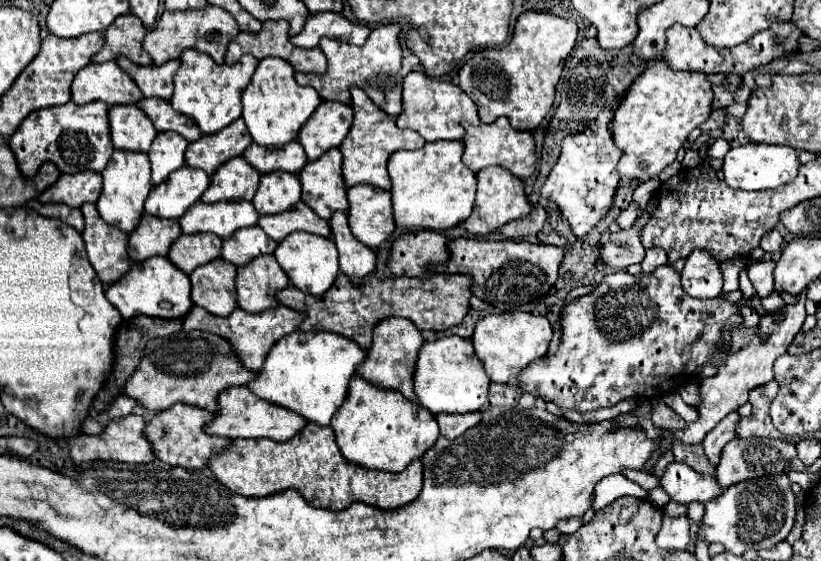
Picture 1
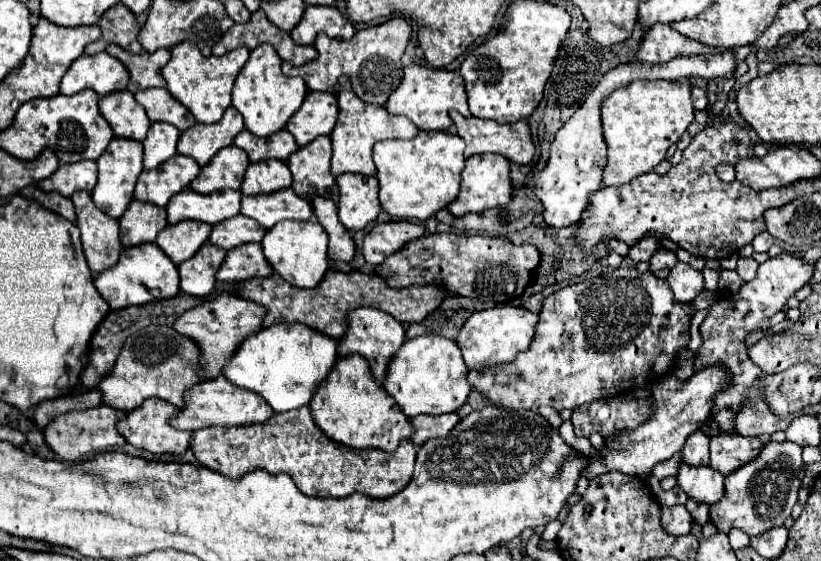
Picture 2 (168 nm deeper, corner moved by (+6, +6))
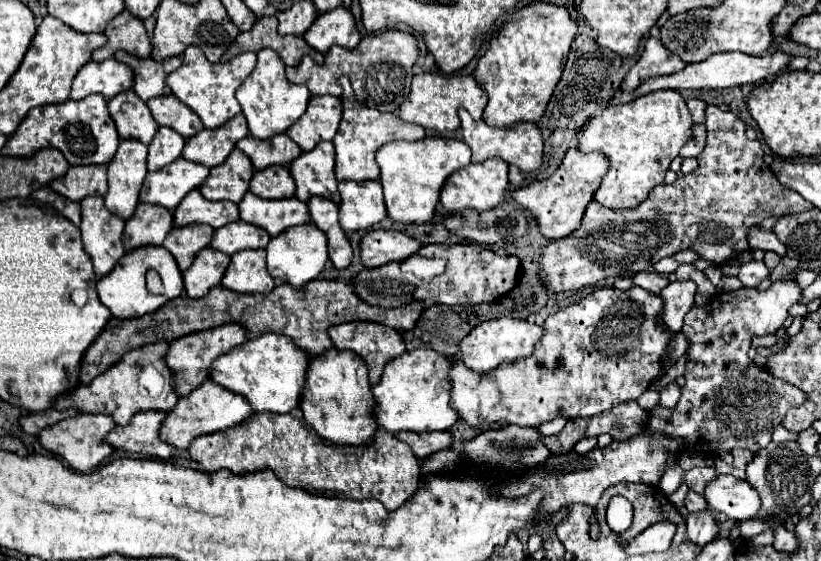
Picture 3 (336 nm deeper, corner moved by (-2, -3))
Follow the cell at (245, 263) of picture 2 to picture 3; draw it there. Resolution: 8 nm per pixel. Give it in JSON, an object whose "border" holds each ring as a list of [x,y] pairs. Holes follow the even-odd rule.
{"border":[[[244,250],[232,256],[230,266],[222,278],[222,286],[234,292],[270,292],[276,282],[266,270],[264,250]]]}

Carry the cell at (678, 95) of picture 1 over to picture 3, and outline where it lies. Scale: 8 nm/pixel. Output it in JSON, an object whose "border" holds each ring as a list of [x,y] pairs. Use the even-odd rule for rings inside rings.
{"border":[[[676,90],[650,92],[630,104],[608,106],[600,116],[594,116],[578,142],[582,152],[602,152],[610,160],[610,170],[604,176],[594,200],[608,208],[634,208],[648,198],[650,190],[664,182],[670,162],[680,154],[682,146],[692,138],[692,116],[686,100]]]}

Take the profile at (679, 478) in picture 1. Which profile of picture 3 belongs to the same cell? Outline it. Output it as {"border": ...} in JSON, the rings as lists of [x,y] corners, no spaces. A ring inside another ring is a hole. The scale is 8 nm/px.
{"border":[[[716,476],[704,490],[712,510],[726,514],[730,520],[750,520],[760,510],[760,498],[746,480],[734,476]]]}

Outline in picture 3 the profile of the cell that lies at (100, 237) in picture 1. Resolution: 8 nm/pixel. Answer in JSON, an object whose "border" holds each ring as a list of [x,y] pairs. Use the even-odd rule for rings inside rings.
{"border":[[[86,196],[82,202],[82,240],[90,254],[96,276],[106,276],[124,256],[124,220],[110,214],[102,196]]]}

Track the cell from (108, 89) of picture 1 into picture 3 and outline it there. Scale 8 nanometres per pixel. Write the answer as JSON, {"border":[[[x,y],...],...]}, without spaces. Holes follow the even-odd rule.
{"border":[[[114,58],[104,62],[88,62],[76,74],[70,98],[82,100],[90,94],[102,94],[106,100],[110,100],[116,94],[130,90],[132,84],[134,74],[126,64]]]}

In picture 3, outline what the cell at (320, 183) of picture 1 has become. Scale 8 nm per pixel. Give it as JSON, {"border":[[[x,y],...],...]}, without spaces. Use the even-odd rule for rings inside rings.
{"border":[[[320,142],[316,150],[302,152],[292,164],[290,174],[296,180],[296,198],[308,202],[312,196],[322,196],[340,204],[338,182],[334,176],[334,144]]]}

